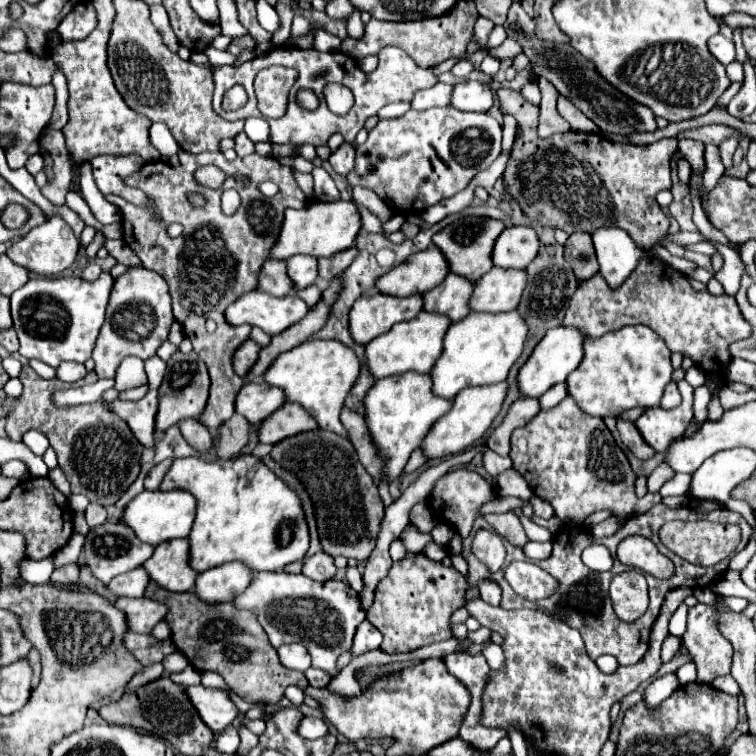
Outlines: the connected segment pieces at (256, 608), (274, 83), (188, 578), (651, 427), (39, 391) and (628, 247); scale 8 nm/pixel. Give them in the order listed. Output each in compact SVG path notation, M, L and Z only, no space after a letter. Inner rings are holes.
M282 570L258 572L234 604L260 616L260 624L274 648L292 642L304 644L314 658L314 668L324 670L330 676L338 674L338 656L350 650L358 624L366 620L366 610L360 604L358 592L354 592L346 582L328 580L322 584L306 578L304 574L288 574Z
M283 66L261 70L254 81L258 108L266 118L280 118L288 106L288 92L294 86L298 72Z
M188 538L158 544L152 558L144 564L150 578L172 592L188 592L198 572L188 564Z
M686 380L678 382L678 388L682 394L680 406L676 406L672 410L648 408L636 420L636 426L638 426L640 434L644 436L644 440L660 454L664 454L668 450L668 444L672 444L672 440L678 440L680 436L684 436L684 432L694 416L694 412L692 412L694 388L690 384L686 384Z
M30 366L20 372L24 390L16 398L12 410L6 416L6 434L14 442L22 441L26 430L40 430L54 448L58 464L66 474L72 494L84 494L90 502L100 506L112 506L130 488L140 472L140 454L144 446L136 440L132 430L114 412L106 410L104 402L84 404L78 408L56 408L52 404L52 392L80 384L66 384L58 378L44 380Z
M596 228L596 232L592 232L592 242L600 262L600 272L612 288L618 288L636 268L640 256L648 254L620 228Z

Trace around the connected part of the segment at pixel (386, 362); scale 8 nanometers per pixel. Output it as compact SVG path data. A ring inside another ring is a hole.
M420 312L410 322L394 324L390 332L366 344L366 356L368 356L368 366L372 374L376 378L384 378L384 376L394 376L394 374L402 374L408 370L422 372L422 374L430 372L444 348L442 340L444 340L444 332L448 330L448 326L450 326L448 316L436 314L436 312Z

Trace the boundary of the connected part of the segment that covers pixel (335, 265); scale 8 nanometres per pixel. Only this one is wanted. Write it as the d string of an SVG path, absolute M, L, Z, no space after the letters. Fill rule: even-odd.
M356 246L342 250L330 258L320 258L318 260L318 276L332 280L336 276L340 276L340 272L344 272L344 268L348 268L348 264L352 264L352 260L356 258Z

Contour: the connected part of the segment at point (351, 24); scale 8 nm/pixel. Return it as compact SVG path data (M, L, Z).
M354 8L352 18L348 18L348 36L350 38L362 38L362 34L364 34L364 24L360 20L360 10Z

